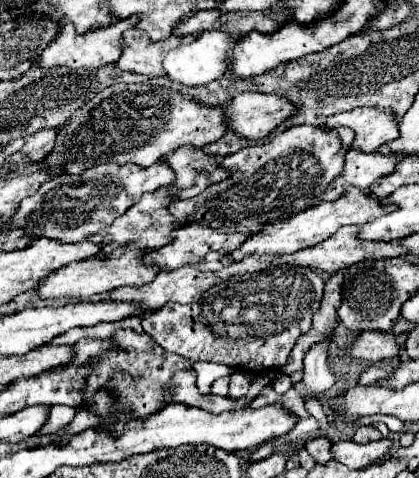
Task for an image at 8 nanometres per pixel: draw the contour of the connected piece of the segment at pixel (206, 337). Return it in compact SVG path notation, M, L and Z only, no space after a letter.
M302 265L270 267L214 285L198 303L168 303L156 313L146 313L142 327L168 353L192 361L224 363L246 371L246 375L260 375L260 371L264 375L286 365L298 337L310 329L322 295L324 279L314 269Z

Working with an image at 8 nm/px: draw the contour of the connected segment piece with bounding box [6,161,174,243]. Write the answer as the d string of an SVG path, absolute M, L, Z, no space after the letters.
M160 161L148 169L136 165L96 165L80 175L60 175L46 181L32 197L26 197L18 211L10 217L6 229L28 227L28 235L34 239L46 237L64 243L76 243L108 227L118 215L140 201L144 193L166 187L172 183L172 179L172 169Z

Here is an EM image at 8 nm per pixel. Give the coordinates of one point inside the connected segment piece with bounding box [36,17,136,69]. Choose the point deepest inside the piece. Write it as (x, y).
(101, 47)

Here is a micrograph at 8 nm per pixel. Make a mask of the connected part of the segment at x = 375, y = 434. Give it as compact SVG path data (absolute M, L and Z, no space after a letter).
M364 425L364 427L358 427L358 431L354 433L354 441L356 443L368 443L368 441L374 441L374 439L380 439L382 435L380 435L380 431L376 429L376 427L372 427L372 425Z

